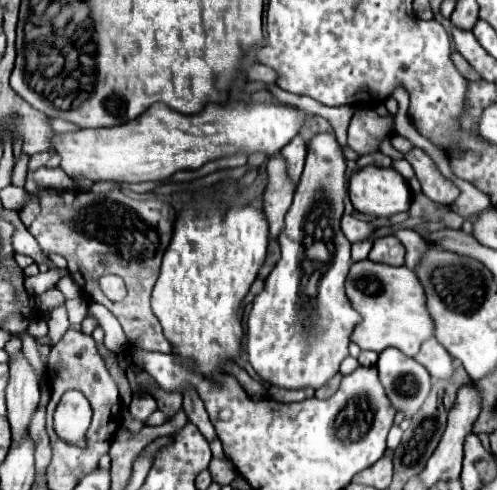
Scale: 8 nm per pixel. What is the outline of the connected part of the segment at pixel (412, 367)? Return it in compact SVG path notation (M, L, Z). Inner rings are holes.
M384 349L376 367L392 405L412 417L430 393L428 371L398 349Z

